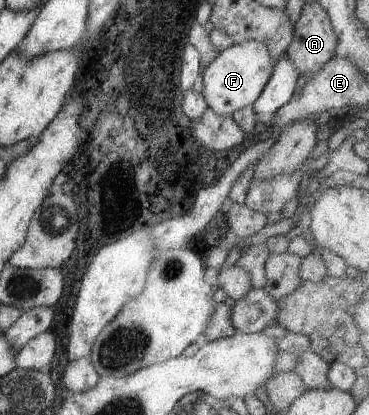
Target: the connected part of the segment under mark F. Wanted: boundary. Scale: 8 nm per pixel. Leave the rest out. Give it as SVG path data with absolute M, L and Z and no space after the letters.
M246 41L223 50L205 70L203 70L203 96L214 114L232 116L233 112L252 106L265 89L278 59L271 56L265 42Z

